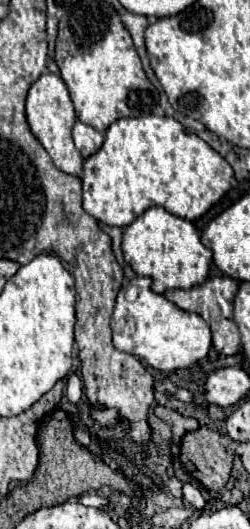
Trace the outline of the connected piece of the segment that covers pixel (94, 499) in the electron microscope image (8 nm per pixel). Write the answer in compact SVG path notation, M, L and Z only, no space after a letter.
M89 492L89 494L83 494L81 498L77 498L79 500L79 504L83 504L83 506L95 506L95 508L101 508L101 506L105 506L109 500L105 500L105 498L101 498L101 496L97 496L95 492Z

